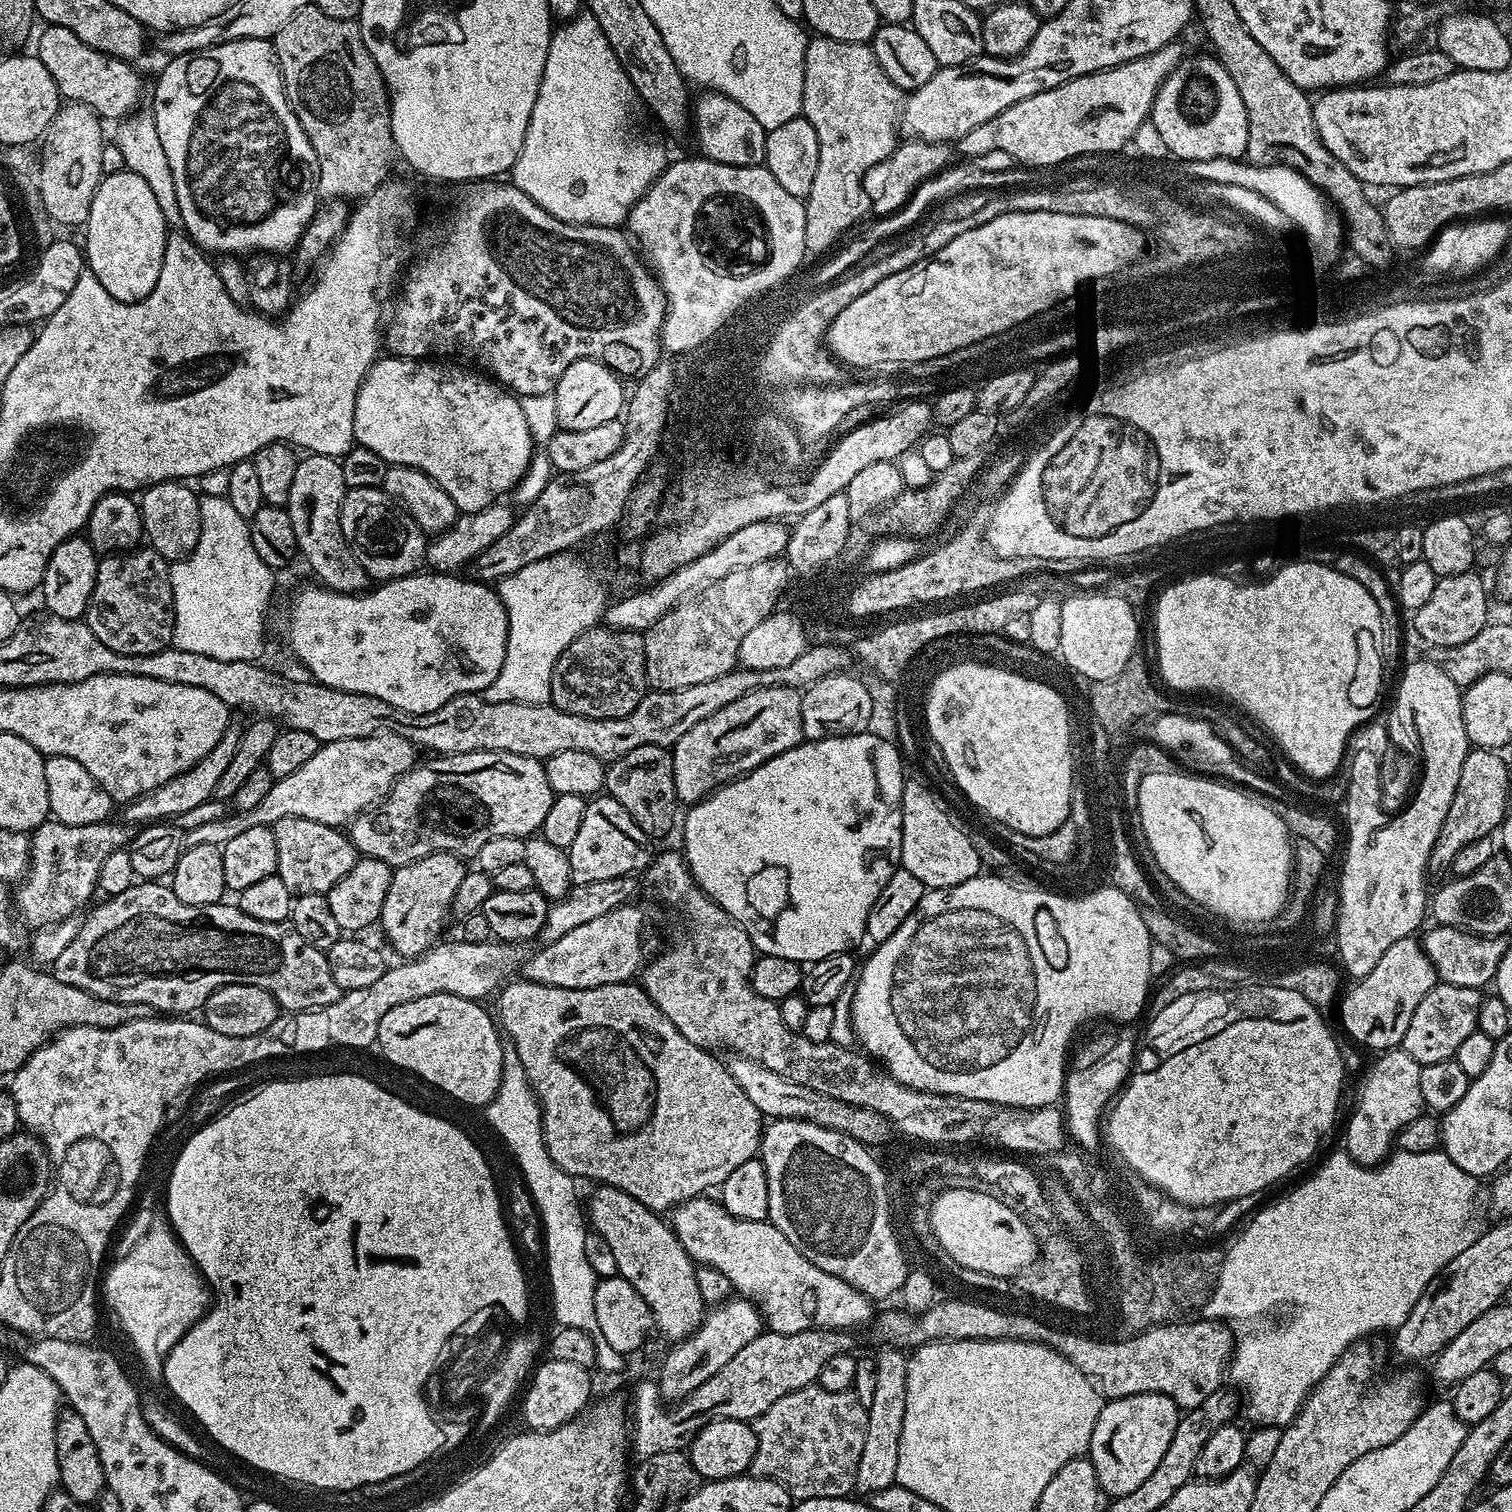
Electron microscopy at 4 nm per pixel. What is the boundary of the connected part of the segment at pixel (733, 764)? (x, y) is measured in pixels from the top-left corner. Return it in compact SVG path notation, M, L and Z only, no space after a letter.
M775 684L759 688L718 714L710 714L694 730L686 730L670 751L674 762L674 790L681 805L691 806L731 780L753 772L762 762L804 743L802 695L795 688Z

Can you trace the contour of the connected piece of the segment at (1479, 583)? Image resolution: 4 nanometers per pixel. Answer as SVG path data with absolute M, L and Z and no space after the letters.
M1469 570L1453 576L1441 576L1434 586L1434 594L1430 594L1428 601L1411 617L1416 632L1428 644L1433 644L1433 649L1449 648L1450 646L1462 646L1474 638L1490 622L1488 616L1488 592L1484 589L1485 578L1479 571Z

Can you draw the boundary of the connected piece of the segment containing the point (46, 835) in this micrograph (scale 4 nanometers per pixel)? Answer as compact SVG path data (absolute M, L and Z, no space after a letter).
M45 822L31 833L32 862L28 866L26 879L17 887L21 888L18 890L16 888L14 892L14 908L25 925L38 929L43 924L53 924L77 915L75 912L91 898L92 892L97 891L98 870L104 859L109 854L114 854L116 848L125 847L129 843L130 832L127 832L129 829L123 823L120 823L121 825L112 823L70 826L59 822Z

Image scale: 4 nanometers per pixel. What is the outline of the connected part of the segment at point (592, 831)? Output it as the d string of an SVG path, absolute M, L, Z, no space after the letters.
M607 794L597 795L588 800L586 814L582 814L582 826L579 828L574 842L566 850L573 881L577 884L602 882L602 878L618 878L643 873L654 859L652 844L653 841L650 837L642 830L638 830L638 822L634 822L634 818L630 818L630 814L626 814L626 810L622 810L622 806L614 797Z

